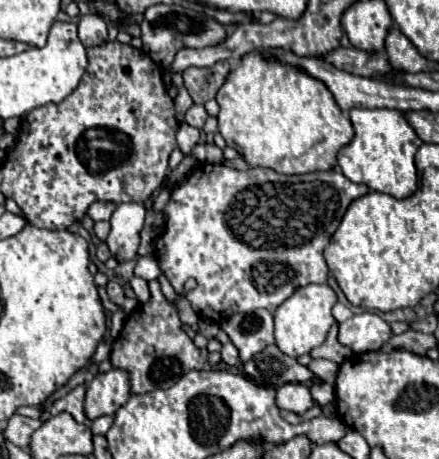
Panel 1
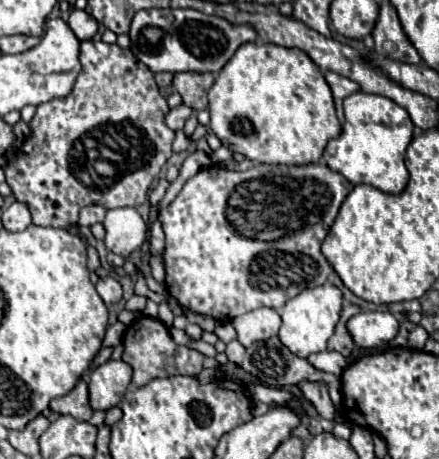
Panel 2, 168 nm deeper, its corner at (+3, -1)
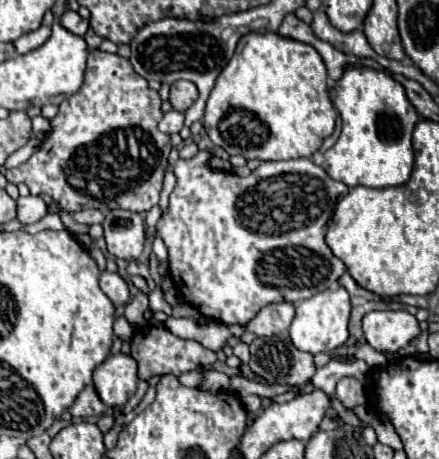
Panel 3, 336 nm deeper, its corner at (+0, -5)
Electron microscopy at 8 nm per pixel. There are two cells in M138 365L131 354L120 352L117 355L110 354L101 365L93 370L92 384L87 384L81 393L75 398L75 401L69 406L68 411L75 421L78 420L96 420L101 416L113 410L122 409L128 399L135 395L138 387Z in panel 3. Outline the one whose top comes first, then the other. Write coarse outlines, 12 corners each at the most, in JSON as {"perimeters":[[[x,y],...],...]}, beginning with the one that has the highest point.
{"perimeters":[[[110,354],[92,384],[109,410],[122,409],[138,387],[131,354]],[[87,384],[68,408],[75,421],[96,420],[109,413]]]}

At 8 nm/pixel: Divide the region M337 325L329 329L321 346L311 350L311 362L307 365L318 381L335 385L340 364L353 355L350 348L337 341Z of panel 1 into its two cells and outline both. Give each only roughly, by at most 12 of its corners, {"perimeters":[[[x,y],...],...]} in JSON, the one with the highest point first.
{"perimeters":[[[337,325],[323,344],[311,350],[311,359],[340,365],[353,355],[337,341]],[[312,359],[307,368],[318,381],[335,385],[340,365]]]}

